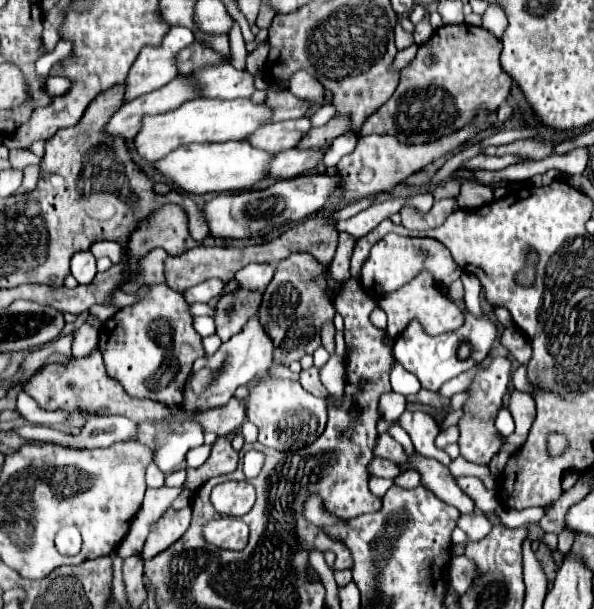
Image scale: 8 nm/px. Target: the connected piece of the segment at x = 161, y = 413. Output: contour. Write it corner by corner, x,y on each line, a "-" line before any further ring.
94,350
90,356
86,358
74,358
72,362
68,362
66,366
62,364
46,364
42,370
38,370
24,386
24,392
28,396
32,396
34,400
38,400
38,406
44,410
70,410
74,416
68,422
70,428
82,428
84,426
84,416
80,414
80,408
90,410
90,412
104,412
104,414
122,414
130,420
134,420
136,424
140,422
158,422
158,420
166,420
172,414
172,408
168,412
166,404
154,402
154,400
140,400
140,398
132,398
124,392
124,388
108,376
104,360
100,350

